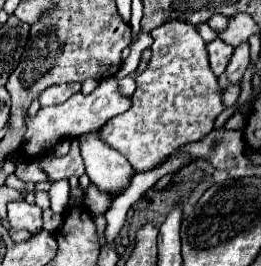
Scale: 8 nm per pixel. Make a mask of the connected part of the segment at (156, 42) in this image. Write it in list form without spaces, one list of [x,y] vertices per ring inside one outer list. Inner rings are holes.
[[[167,21],[165,25],[153,29],[151,37],[153,37],[153,45],[151,45],[151,59],[147,63],[147,69],[141,75],[133,75],[137,87],[135,93],[131,95],[131,107],[123,115],[109,119],[101,127],[101,137],[105,137],[105,141],[111,147],[123,153],[127,161],[135,165],[135,171],[149,171],[163,157],[173,155],[181,145],[189,141],[201,141],[205,135],[213,131],[213,121],[223,111],[221,87],[209,67],[205,41],[195,31],[195,27],[183,21]]]

